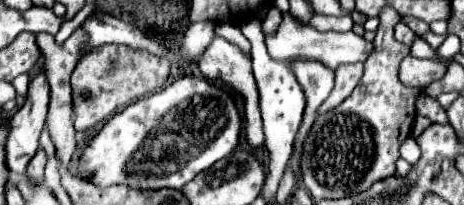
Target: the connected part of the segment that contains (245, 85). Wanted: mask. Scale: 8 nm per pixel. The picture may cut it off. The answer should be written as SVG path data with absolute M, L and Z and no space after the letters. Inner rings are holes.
M216 37L210 47L208 47L208 53L204 53L200 57L200 63L198 63L202 75L206 79L212 79L212 81L224 81L230 89L234 89L236 93L242 95L244 99L244 139L250 147L262 147L264 143L264 133L262 133L262 123L260 123L260 107L258 107L258 91L256 91L256 81L254 81L254 75L252 75L252 61L238 49L234 47L232 43L228 43L226 39L222 37Z

